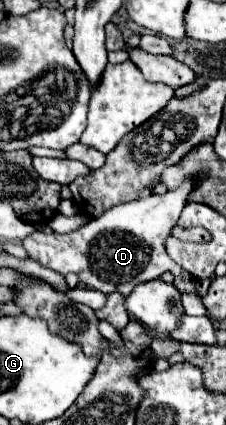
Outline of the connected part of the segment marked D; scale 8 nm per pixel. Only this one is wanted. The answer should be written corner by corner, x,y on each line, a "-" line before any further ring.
194,175
184,179
174,191
168,191
164,195
150,195
146,199
136,199
112,207
102,217
90,219
80,229
66,235
46,235
42,231
34,231
34,235
28,235
22,245
28,257
38,261
40,265
60,275
76,273
86,287
102,293
118,291
126,297
136,285
152,281
164,271
174,273
174,285
180,291
194,293
194,279
168,257
164,243
170,235
172,225
178,221
180,211
188,203
188,195
204,177
206,175

